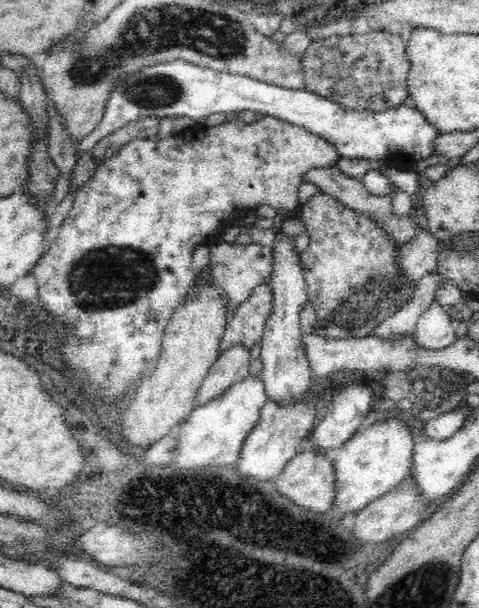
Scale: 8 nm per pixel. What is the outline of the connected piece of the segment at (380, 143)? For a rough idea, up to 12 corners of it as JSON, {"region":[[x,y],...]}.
{"region":[[156,62],[110,90],[77,160],[144,116],[252,110],[339,157],[398,167],[434,155],[416,108],[346,110],[304,88]]}

